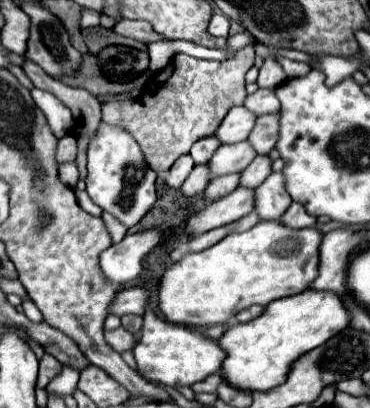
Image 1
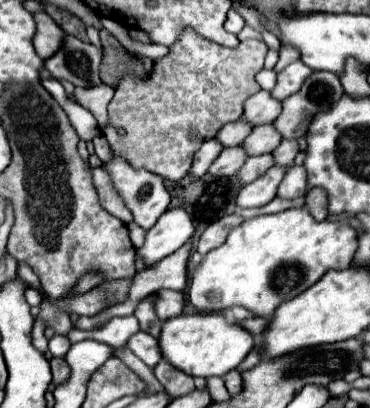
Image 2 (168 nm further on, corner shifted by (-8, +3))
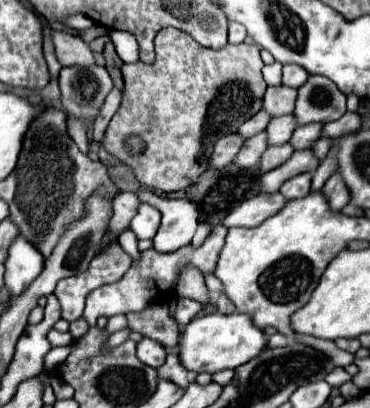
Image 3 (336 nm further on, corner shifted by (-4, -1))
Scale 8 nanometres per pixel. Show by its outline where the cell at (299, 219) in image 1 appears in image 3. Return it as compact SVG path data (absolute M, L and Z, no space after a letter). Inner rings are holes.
M338 174L330 176L320 192L326 196L328 206L330 206L332 212L342 210L342 208L348 204L348 198L350 198L350 196L348 196L348 190L346 190L346 186L344 186L344 182L340 180Z

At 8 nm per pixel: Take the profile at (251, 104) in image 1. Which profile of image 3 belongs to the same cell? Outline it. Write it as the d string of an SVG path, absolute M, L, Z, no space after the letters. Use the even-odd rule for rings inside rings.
M286 64L284 66L284 78L282 84L288 88L300 88L308 78L308 72L304 72L304 68L296 66L296 64Z

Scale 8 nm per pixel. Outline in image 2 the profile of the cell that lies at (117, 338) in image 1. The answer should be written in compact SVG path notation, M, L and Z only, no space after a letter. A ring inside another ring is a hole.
M136 332L128 344L126 344L144 364L148 364L150 368L154 368L160 360L162 360L162 354L160 354L160 346L158 346L158 340L146 332Z

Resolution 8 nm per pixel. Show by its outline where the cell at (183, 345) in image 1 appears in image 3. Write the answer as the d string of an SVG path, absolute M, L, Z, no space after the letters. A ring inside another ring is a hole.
M216 312L216 314L192 318L190 324L184 326L178 340L178 356L180 356L180 364L186 370L192 370L196 374L200 372L216 374L226 368L234 370L240 364L252 360L254 356L260 354L260 350L264 350L264 346L266 346L264 332L256 328L252 320L248 320L248 316L244 314L224 316Z

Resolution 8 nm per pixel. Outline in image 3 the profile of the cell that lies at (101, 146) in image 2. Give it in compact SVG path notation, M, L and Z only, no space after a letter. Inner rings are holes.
M139 187L136 196L140 196L142 202L154 204L162 214L162 224L152 238L156 252L174 252L182 246L188 246L196 226L198 226L198 208L190 200L168 200L158 198L148 188Z

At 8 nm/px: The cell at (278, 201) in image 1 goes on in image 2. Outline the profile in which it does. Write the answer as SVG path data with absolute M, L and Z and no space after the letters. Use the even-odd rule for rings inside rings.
M290 166L284 180L278 186L280 198L296 198L302 196L306 190L306 168L304 166Z

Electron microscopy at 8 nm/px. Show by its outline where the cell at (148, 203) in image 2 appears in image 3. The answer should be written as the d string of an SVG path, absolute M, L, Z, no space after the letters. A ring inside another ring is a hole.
M142 202L138 212L136 212L136 216L130 222L132 232L136 234L138 240L154 238L154 234L158 232L158 226L160 226L160 210L154 208L152 204Z

